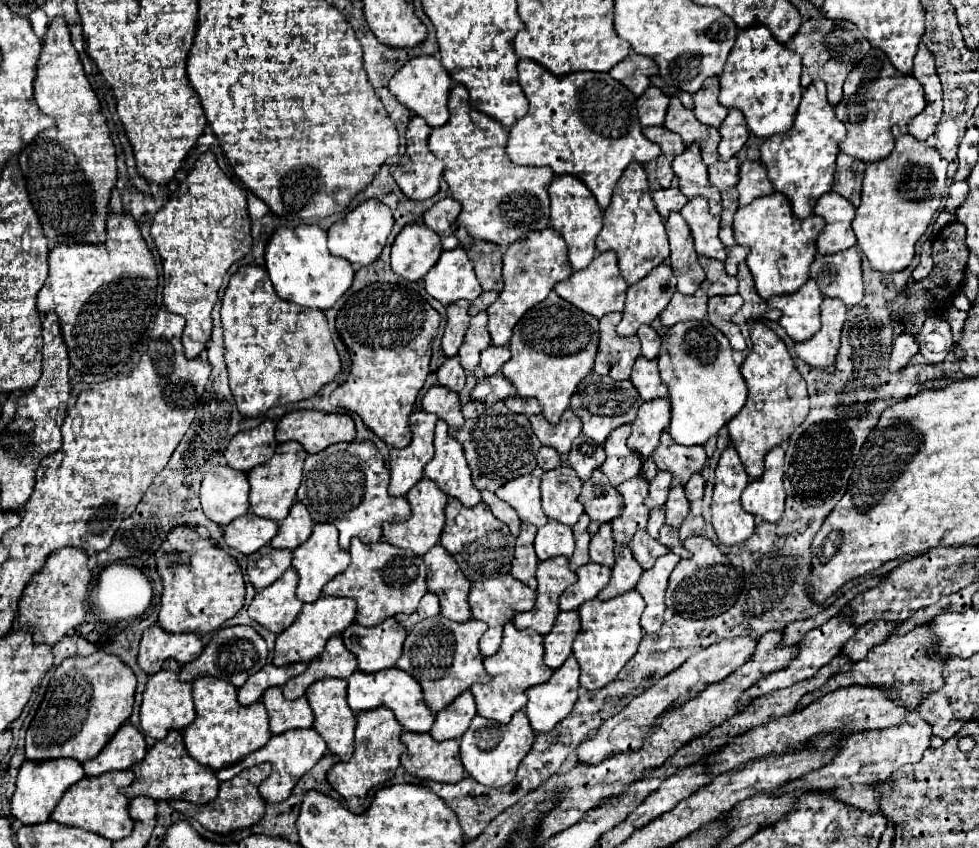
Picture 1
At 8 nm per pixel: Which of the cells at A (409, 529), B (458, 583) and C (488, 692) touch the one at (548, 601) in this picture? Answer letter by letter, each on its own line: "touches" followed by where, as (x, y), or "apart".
A: apart
B: apart
C: touches (527, 628)

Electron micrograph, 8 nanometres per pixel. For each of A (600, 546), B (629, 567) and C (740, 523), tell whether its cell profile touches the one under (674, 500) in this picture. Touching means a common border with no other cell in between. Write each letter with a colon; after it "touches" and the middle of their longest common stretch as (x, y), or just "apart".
A: apart
B: apart
C: apart

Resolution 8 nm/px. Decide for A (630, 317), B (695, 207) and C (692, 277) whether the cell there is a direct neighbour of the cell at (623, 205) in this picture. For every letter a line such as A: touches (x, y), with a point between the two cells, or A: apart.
A: touches (647, 274)
B: apart
C: touches (668, 240)

